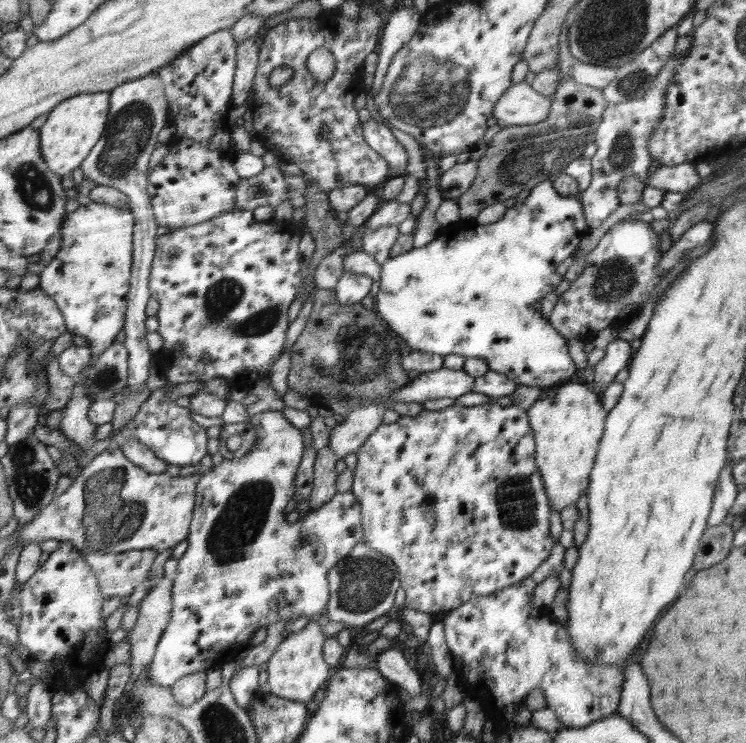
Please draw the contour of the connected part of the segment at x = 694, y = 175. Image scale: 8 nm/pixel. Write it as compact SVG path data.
M682 163L676 166L659 166L654 172L651 169L646 186L684 193L696 188L702 181L694 163Z

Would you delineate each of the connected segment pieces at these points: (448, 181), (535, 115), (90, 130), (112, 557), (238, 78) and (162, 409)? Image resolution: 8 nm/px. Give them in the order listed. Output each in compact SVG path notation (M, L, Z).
M472 159L456 163L438 177L438 188L443 200L454 201L470 188L477 175L478 163Z
M514 83L496 102L494 123L512 125L536 125L547 120L551 113L552 98L541 95L530 83Z
M96 91L67 98L48 114L46 122L39 129L39 134L43 157L50 170L62 177L83 164L106 128L109 107L110 91Z
M147 548L123 553L86 554L84 557L99 581L104 601L118 605L127 602L136 587L147 580L157 552Z
M255 37L238 42L236 46L236 76L234 76L233 106L240 107L247 100L259 63L259 50Z
M164 390L152 392L144 401L142 408L123 428L111 436L120 447L124 441L137 438L158 459L164 460L168 465L186 466L186 464L198 464L208 452L206 452L206 429L197 423L195 418L190 418L189 408L180 408L176 402L167 398Z

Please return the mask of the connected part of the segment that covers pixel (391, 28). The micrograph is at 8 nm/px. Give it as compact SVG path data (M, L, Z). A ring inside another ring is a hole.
M398 5L391 11L387 25L384 26L383 37L380 38L380 55L376 66L376 72L373 79L373 85L370 87L374 97L380 92L384 75L390 66L392 57L416 32L420 24L422 15L419 14L416 7L405 8Z

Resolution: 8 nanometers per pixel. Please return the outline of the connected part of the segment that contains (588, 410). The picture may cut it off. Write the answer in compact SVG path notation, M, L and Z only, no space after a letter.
M568 382L542 390L541 396L527 411L536 439L536 466L552 509L559 513L586 493L591 470L598 457L605 432L606 410L592 388Z

